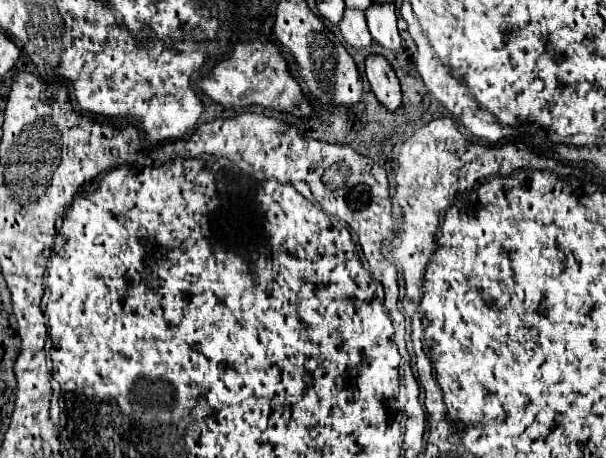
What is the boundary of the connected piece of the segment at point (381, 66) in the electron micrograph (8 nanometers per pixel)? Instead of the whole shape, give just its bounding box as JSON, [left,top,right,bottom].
[366,54,402,110]

